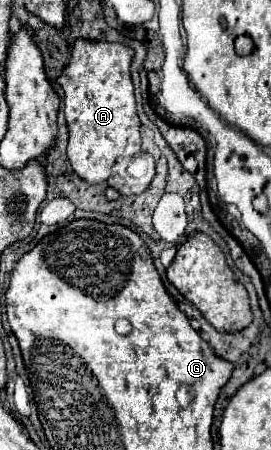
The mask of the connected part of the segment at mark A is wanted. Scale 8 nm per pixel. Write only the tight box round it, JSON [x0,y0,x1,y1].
[57,39,141,185]

